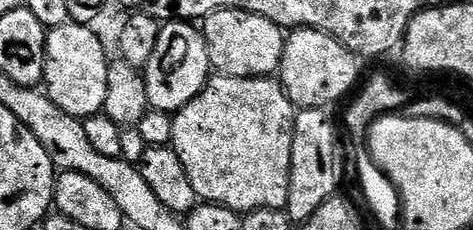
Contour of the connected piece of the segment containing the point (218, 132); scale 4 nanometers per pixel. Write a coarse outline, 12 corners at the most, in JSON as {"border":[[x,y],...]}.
{"border":[[212,75],[171,148],[216,193],[287,190],[297,106]]}

